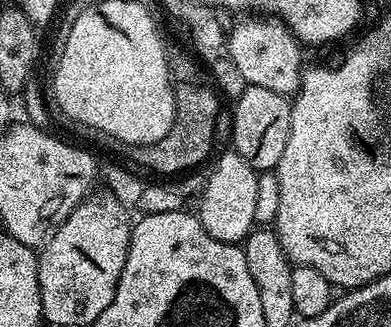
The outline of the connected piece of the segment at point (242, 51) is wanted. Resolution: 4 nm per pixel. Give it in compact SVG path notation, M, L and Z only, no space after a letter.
M249 18L229 30L226 39L229 57L248 85L266 87L287 97L295 96L299 92L304 69L299 42L287 25L277 18Z

